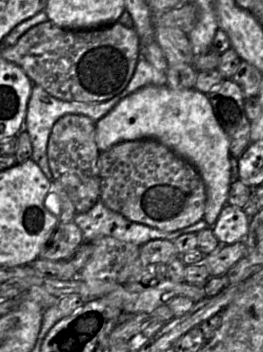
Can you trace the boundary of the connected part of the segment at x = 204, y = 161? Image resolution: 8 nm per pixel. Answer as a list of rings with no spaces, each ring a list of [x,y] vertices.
[[[145,86],[122,99],[95,123],[99,152],[123,141],[155,139],[190,162],[206,187],[203,219],[213,226],[227,204],[230,188],[230,139],[219,125],[207,95],[196,89],[174,90],[167,86]]]

